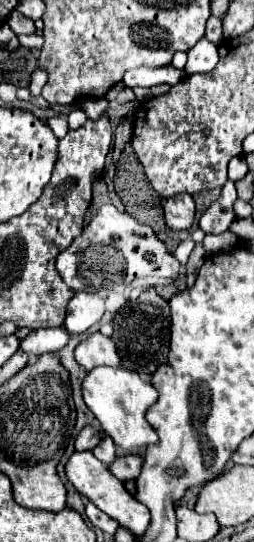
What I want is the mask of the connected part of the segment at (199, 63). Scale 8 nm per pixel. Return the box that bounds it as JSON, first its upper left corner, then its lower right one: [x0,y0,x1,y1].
[185,38,219,74]

